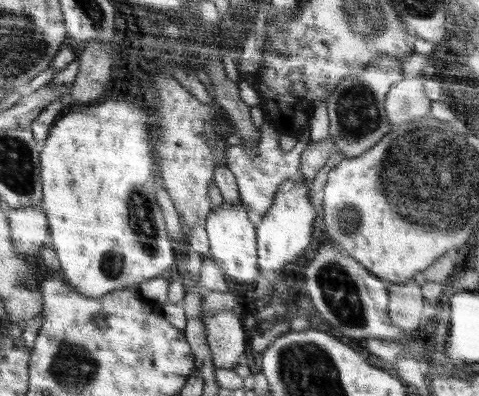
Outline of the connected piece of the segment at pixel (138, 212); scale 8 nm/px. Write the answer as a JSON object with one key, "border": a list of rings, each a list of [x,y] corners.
{"border":[[[104,98],[94,104],[70,107],[69,111],[61,113],[51,126],[49,135],[41,145],[39,160],[40,180],[42,181],[41,206],[48,219],[49,239],[52,240],[52,246],[60,263],[60,273],[63,273],[67,281],[75,288],[72,289],[74,292],[85,296],[87,299],[101,299],[101,296],[123,288],[136,290],[141,282],[166,275],[171,265],[177,263],[175,245],[168,236],[165,221],[163,221],[163,211],[161,211],[161,207],[159,207],[159,203],[155,199],[155,177],[157,177],[157,173],[153,173],[155,171],[155,153],[153,153],[153,145],[151,145],[153,127],[149,125],[150,117],[152,117],[152,113],[149,112],[149,105],[146,104],[143,98]]]}

